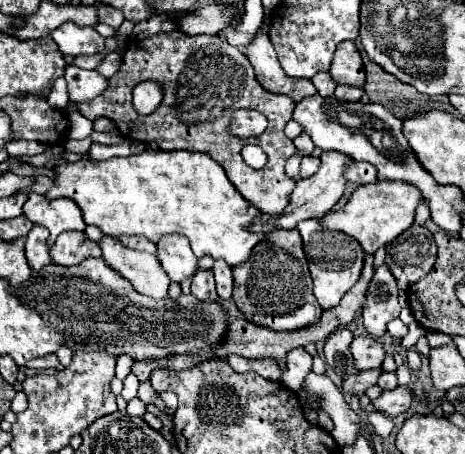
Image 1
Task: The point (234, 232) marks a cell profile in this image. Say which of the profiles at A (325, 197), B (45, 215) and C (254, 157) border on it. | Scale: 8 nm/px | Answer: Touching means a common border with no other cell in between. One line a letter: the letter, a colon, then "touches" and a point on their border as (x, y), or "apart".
A: touches (256, 231)
B: touches (71, 200)
C: apart

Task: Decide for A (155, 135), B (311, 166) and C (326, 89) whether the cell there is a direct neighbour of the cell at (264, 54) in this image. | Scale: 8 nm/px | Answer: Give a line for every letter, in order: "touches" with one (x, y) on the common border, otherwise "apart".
A: touches (261, 84)
B: apart
C: touches (314, 86)

